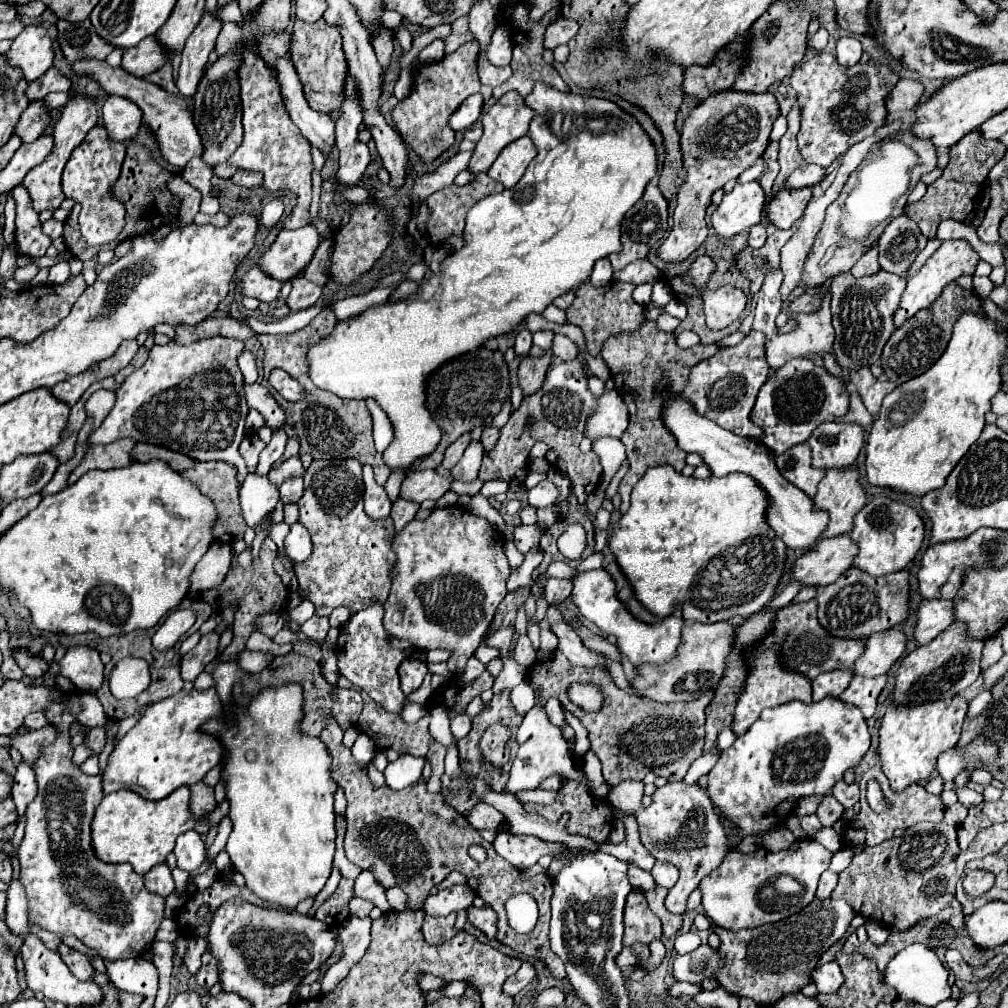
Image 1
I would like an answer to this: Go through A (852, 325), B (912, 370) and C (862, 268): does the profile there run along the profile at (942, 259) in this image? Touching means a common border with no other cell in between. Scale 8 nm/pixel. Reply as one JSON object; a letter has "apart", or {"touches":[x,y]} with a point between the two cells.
{"A":{"touches":[910,280]},"B":{"touches":[927,307]},"C":"apart"}

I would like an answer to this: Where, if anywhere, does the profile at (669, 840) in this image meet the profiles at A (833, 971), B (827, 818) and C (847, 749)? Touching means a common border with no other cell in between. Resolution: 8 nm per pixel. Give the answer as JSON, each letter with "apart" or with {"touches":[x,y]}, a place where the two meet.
{"A":"apart","B":"apart","C":{"touches":[710,798]}}

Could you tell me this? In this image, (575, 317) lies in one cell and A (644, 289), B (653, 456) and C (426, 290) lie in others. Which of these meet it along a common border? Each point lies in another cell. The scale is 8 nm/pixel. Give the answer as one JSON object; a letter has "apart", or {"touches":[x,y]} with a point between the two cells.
{"A":{"touches":[635,300]},"B":{"touches":[619,333]},"C":{"touches":[580,284]}}

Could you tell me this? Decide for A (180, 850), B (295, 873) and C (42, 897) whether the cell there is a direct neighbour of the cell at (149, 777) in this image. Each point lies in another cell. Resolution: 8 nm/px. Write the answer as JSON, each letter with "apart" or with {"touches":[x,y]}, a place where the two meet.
{"A":"apart","B":{"touches":[215,734]},"C":{"touches":[102,787]}}

